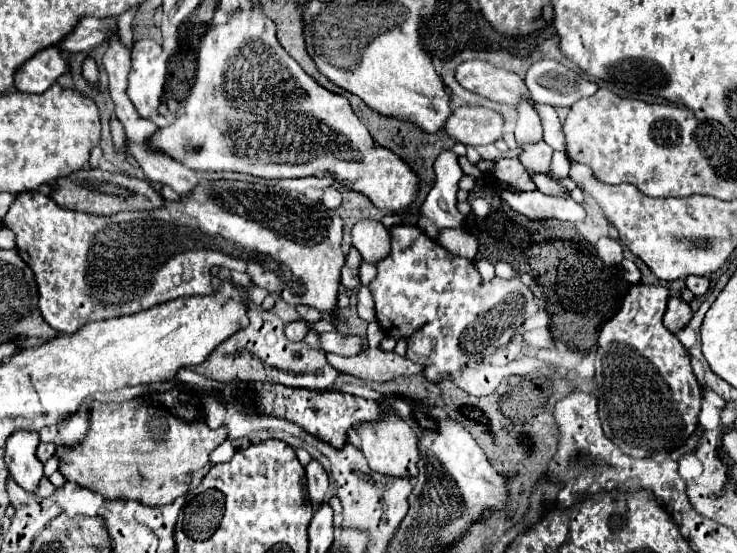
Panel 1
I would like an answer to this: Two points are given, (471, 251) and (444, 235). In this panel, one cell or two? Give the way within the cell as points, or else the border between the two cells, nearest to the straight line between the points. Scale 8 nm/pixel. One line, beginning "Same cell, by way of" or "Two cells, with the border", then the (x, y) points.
Same cell, by way of (458, 238)

